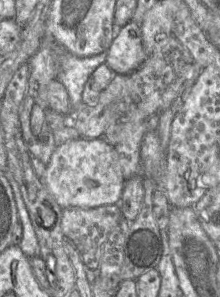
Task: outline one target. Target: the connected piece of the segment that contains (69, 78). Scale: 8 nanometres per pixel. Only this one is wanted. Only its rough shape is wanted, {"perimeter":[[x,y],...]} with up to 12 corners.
{"perimeter":[[54,46],[57,80],[72,111],[82,106],[91,74],[105,64],[107,51],[80,58]]}

